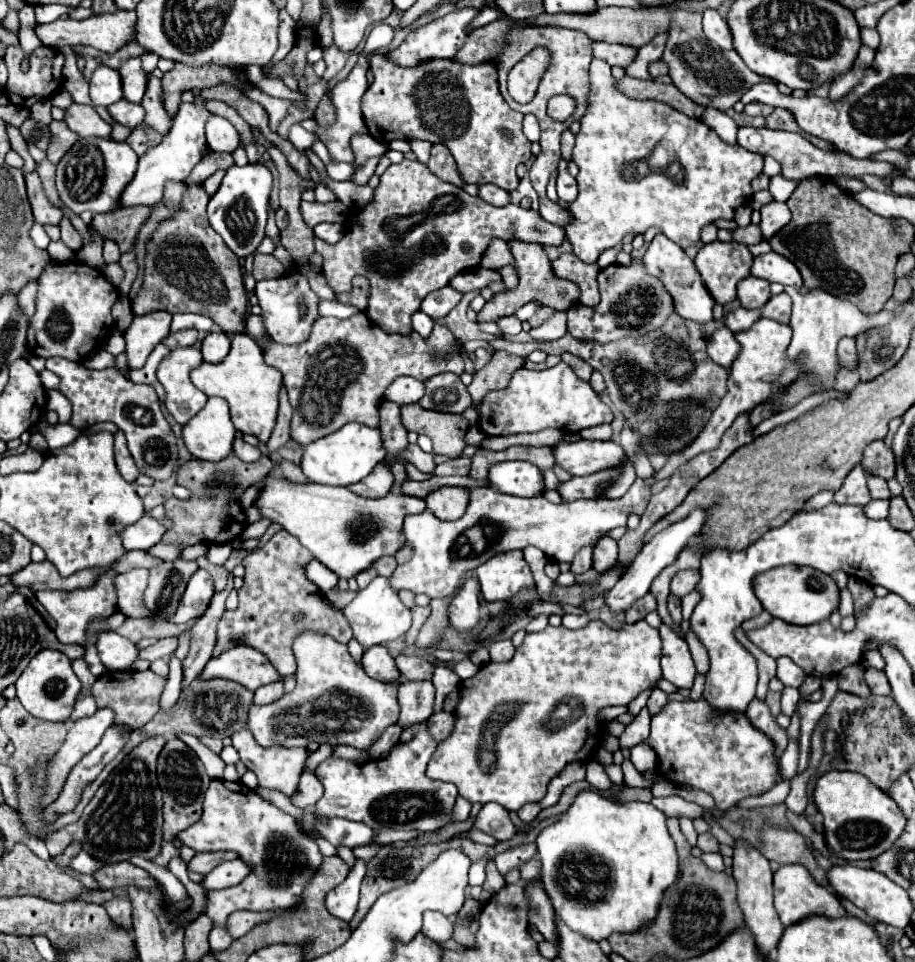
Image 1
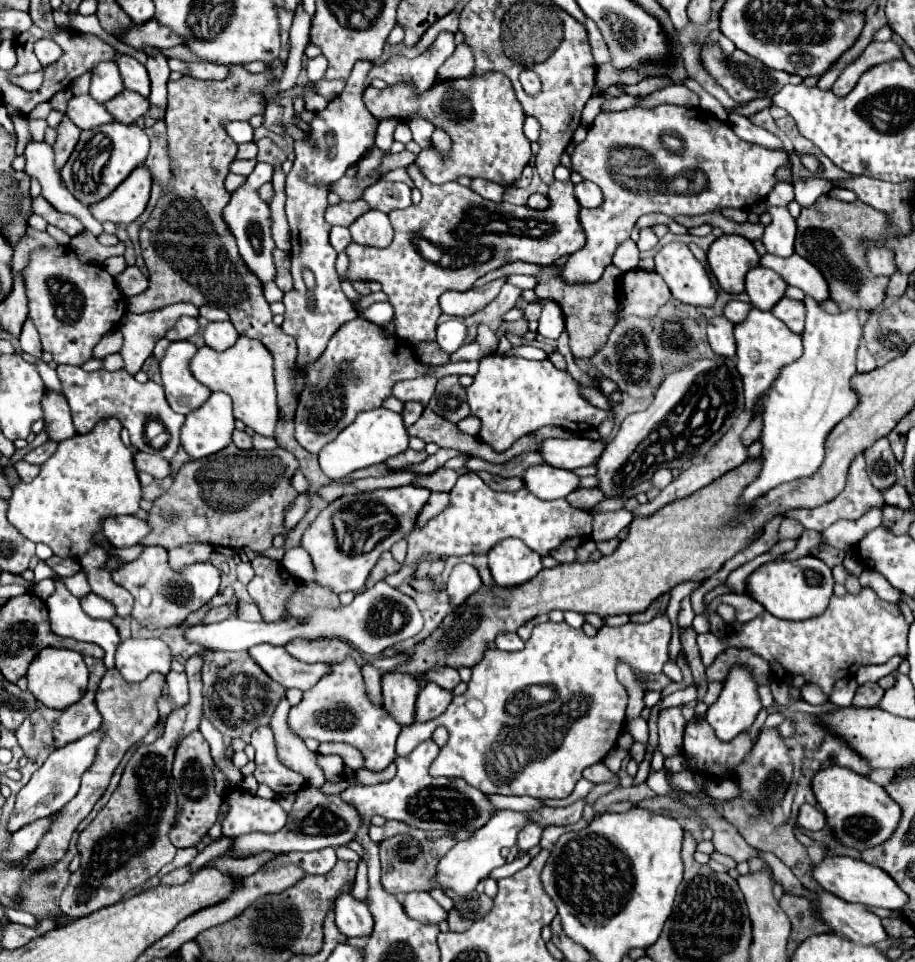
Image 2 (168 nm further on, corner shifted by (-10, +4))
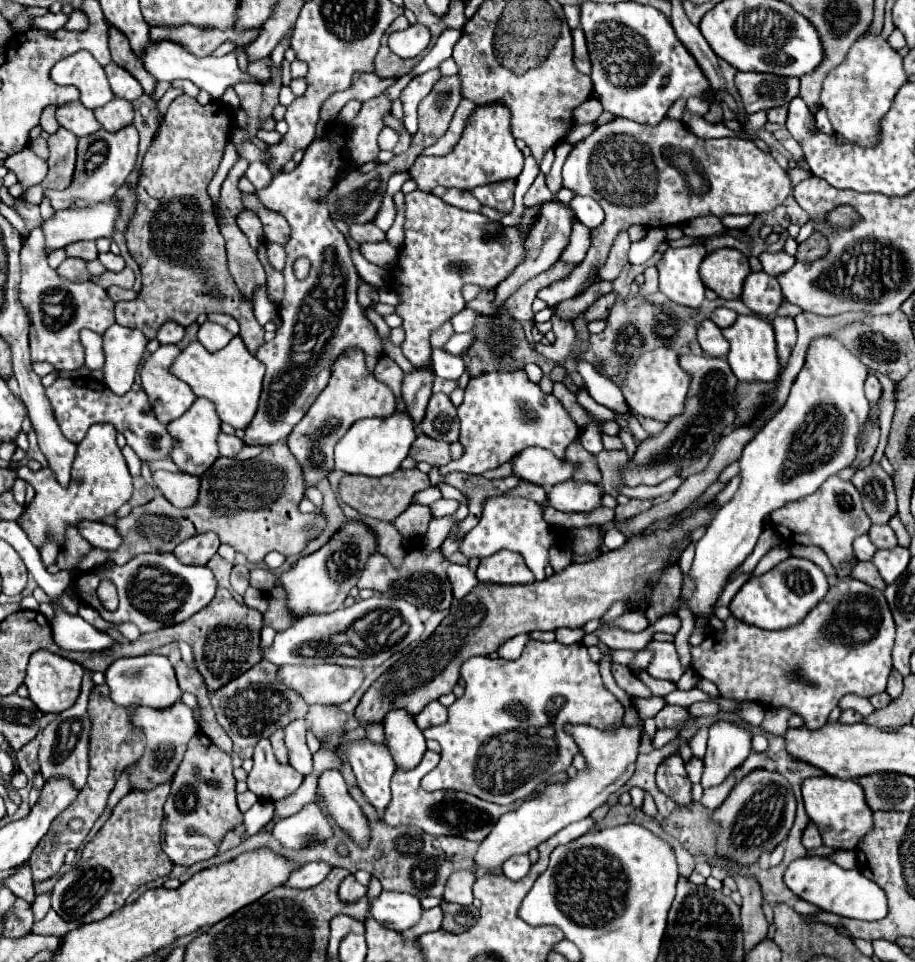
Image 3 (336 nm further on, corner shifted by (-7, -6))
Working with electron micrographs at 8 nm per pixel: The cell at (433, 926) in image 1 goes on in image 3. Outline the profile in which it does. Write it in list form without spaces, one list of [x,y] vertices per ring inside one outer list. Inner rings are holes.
[[[381,892],[377,900],[373,900],[373,918],[385,924],[387,928],[393,928],[397,932],[409,930],[421,920],[423,908],[419,898],[399,892]]]

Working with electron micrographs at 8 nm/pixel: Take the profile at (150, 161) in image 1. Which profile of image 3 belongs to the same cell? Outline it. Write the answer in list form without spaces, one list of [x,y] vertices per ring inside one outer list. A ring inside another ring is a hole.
[[[115,198],[105,204],[59,210],[51,220],[43,222],[47,252],[79,240],[111,238],[119,214],[121,208]]]

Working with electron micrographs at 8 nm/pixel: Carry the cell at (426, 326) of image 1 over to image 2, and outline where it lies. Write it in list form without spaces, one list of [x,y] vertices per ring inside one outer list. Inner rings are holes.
[[[450,320],[438,326],[436,342],[446,354],[454,354],[464,344],[464,338],[466,338],[466,326],[458,320]]]

